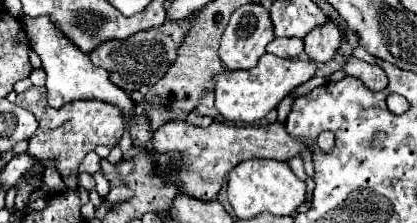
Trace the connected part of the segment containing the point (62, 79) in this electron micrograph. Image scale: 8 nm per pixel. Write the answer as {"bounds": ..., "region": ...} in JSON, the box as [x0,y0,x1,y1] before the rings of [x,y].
{"bounds":[21,16,151,146],"region":[[[21,16],[21,24],[31,40],[33,50],[39,54],[41,62],[43,62],[43,70],[47,74],[47,100],[53,108],[61,108],[67,102],[75,100],[75,94],[79,94],[81,100],[101,100],[101,102],[109,102],[115,104],[123,116],[127,118],[127,124],[131,126],[131,136],[133,136],[133,144],[135,146],[145,146],[145,142],[151,140],[151,132],[149,132],[149,120],[143,114],[141,122],[135,122],[135,102],[129,98],[127,92],[123,92],[121,88],[117,88],[111,80],[109,74],[103,68],[97,68],[91,64],[89,56],[85,52],[81,52],[47,16],[37,16],[37,18],[29,18],[29,16]]]}

